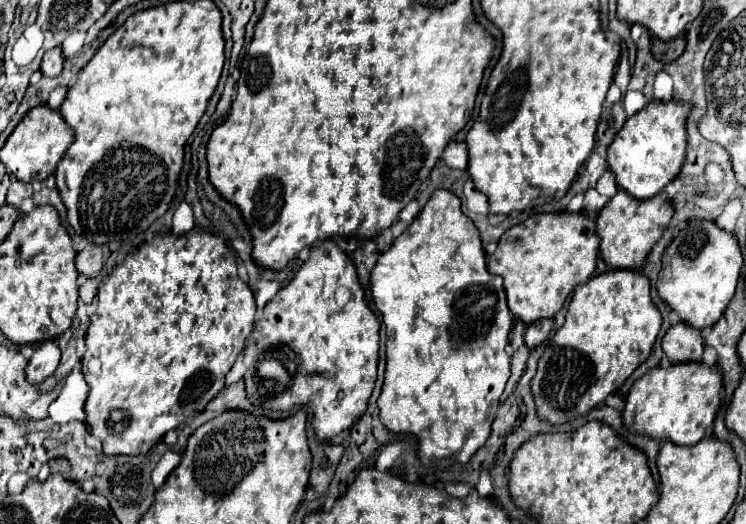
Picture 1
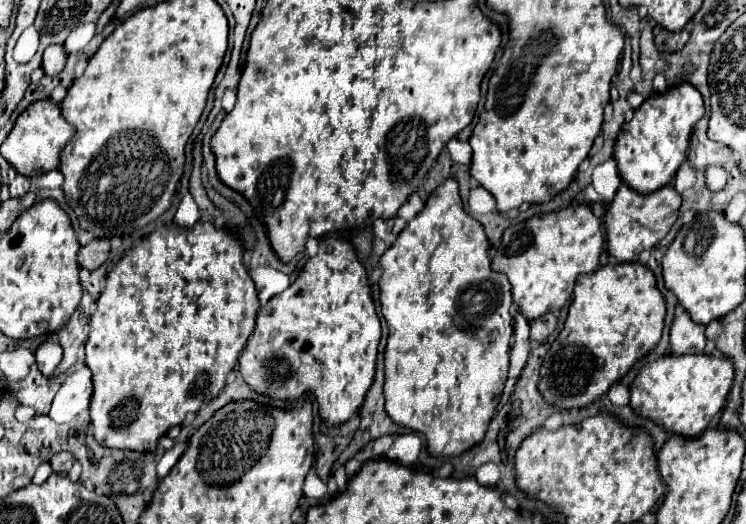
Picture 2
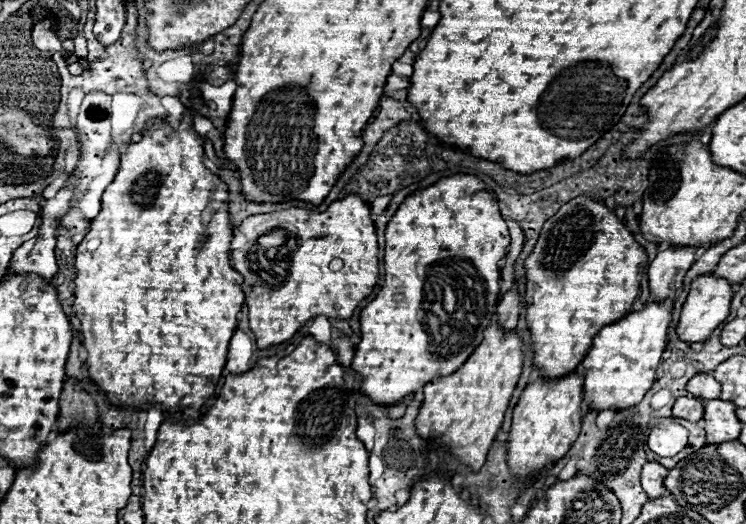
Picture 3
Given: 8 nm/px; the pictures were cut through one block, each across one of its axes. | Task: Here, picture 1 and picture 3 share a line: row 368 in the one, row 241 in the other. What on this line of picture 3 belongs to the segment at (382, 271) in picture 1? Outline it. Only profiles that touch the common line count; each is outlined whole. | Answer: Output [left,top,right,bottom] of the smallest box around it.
[352,174,510,406]

